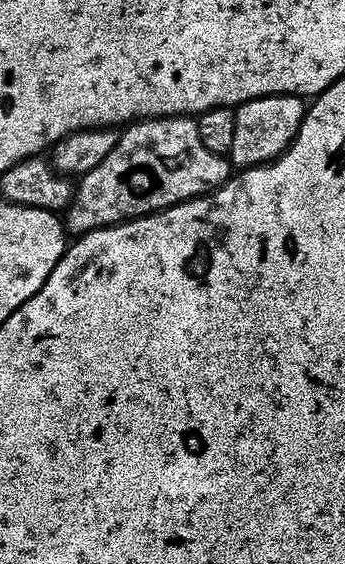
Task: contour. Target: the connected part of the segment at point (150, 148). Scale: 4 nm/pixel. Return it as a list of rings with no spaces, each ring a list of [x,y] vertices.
[[[190,115],[177,117],[148,117],[127,124],[118,134],[116,147],[108,151],[100,167],[82,174],[77,182],[70,205],[64,211],[64,224],[71,234],[81,235],[97,229],[109,229],[133,217],[159,213],[176,203],[193,197],[204,197],[214,192],[232,176],[229,156],[213,153],[200,140],[197,120]]]

